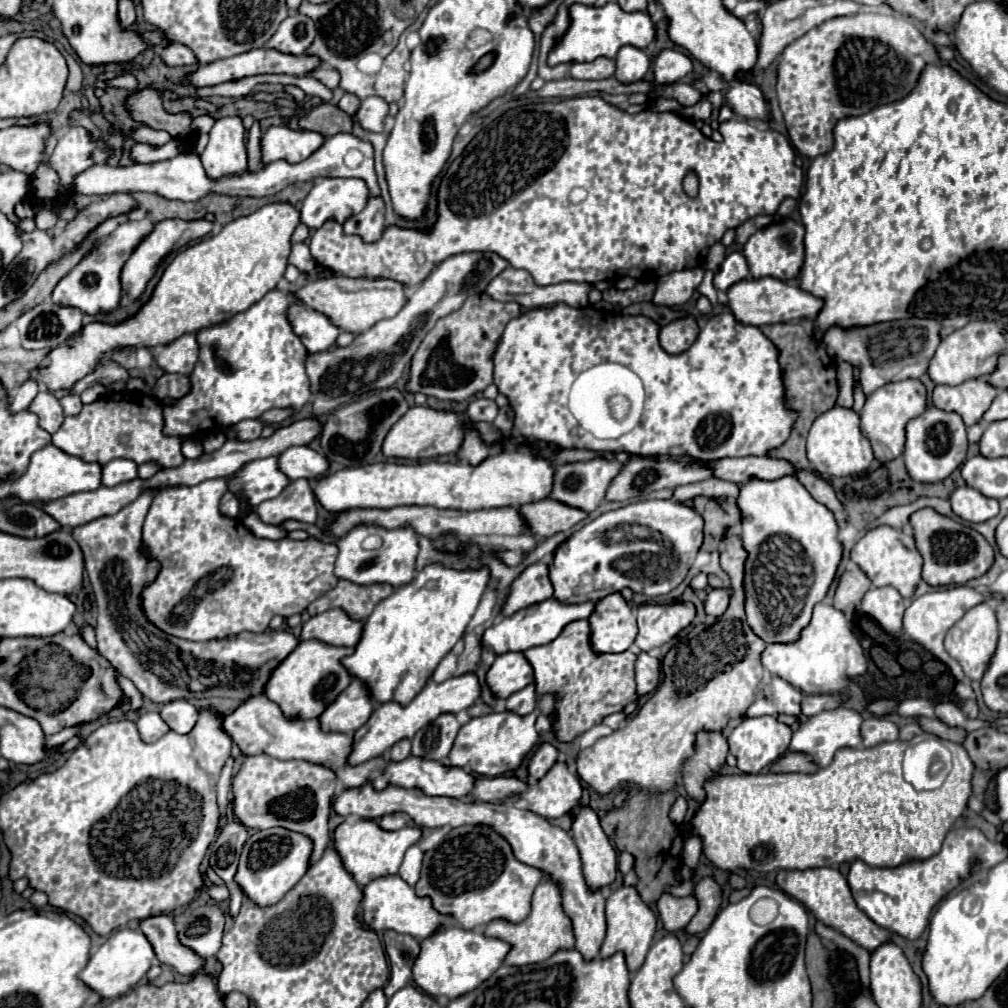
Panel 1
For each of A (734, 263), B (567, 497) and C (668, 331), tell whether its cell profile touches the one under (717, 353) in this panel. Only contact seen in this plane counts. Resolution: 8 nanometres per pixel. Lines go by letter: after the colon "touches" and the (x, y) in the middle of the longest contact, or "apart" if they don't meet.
A: apart
B: touches (621, 451)
C: touches (676, 353)

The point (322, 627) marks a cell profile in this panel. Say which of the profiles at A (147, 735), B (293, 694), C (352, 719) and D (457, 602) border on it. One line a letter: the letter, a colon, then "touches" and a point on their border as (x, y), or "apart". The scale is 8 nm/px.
A: apart
B: touches (326, 643)
C: apart
D: touches (360, 635)

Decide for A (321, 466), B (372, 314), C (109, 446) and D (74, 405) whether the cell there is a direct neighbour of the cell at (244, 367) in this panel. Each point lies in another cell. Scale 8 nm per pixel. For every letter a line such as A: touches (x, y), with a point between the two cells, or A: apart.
A: apart
B: touches (295, 297)
C: touches (162, 427)
D: apart

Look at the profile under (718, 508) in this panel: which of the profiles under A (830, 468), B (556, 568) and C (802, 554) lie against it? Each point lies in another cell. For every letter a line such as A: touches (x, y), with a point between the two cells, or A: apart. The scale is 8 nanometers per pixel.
A: apart
B: touches (702, 525)
C: touches (738, 510)

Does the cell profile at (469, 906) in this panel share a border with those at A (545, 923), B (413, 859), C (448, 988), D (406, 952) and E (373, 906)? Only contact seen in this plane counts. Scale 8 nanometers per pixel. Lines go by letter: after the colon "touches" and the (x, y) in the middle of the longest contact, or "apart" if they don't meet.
A: touches (520, 921)
B: touches (420, 870)
C: touches (462, 927)
D: apart
E: touches (431, 904)

